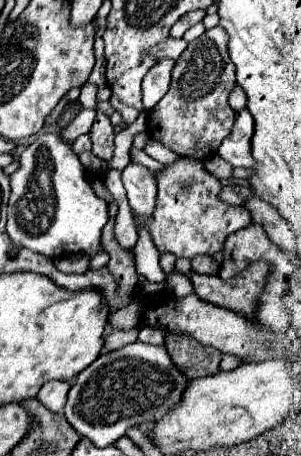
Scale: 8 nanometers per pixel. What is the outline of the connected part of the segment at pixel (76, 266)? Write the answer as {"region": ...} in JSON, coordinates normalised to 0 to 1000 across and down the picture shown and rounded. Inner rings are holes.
{"region":[[[243,559],[243,564],[216,564],[216,568],[176,568],[176,577],[209,599],[282,599],[289,581],[296,581],[296,564]]]}

